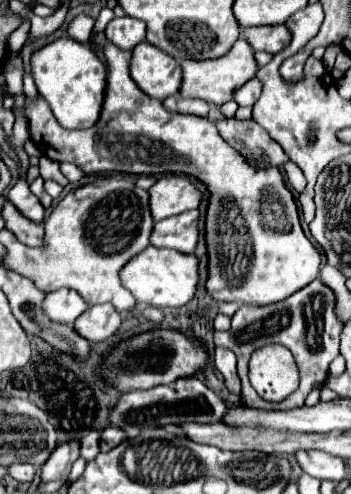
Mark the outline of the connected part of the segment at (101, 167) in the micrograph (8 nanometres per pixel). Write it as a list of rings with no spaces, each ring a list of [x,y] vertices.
[[[96,34],[98,44],[104,44],[104,56],[108,62],[108,94],[104,98],[104,112],[96,128],[88,130],[66,130],[62,128],[50,106],[44,100],[28,102],[26,116],[30,124],[30,138],[36,142],[38,150],[56,162],[72,162],[80,166],[86,174],[94,172],[128,172],[128,174],[154,174],[154,172],[184,172],[198,178],[210,192],[208,210],[206,210],[206,250],[208,250],[208,280],[204,284],[210,298],[216,302],[240,302],[250,306],[268,306],[276,304],[292,292],[298,292],[320,272],[320,254],[312,242],[304,236],[298,220],[298,208],[290,188],[286,186],[280,170],[276,166],[260,168],[250,166],[244,156],[240,156],[218,132],[208,118],[172,114],[160,100],[146,96],[136,82],[130,78],[128,60],[130,52],[116,48],[104,40],[104,34]]]

